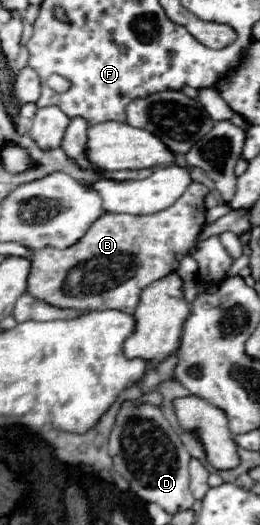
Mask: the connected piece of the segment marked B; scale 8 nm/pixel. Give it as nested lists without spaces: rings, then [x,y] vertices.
[[[191,182],[183,196],[169,208],[149,214],[149,216],[131,216],[131,214],[103,214],[97,218],[91,228],[85,232],[85,236],[75,242],[69,248],[43,248],[33,252],[33,266],[29,274],[29,288],[27,292],[43,300],[55,308],[73,308],[73,310],[123,310],[133,314],[139,302],[141,292],[155,280],[175,272],[179,268],[179,262],[189,254],[189,250],[195,246],[199,232],[205,226],[205,196],[209,188]]]

